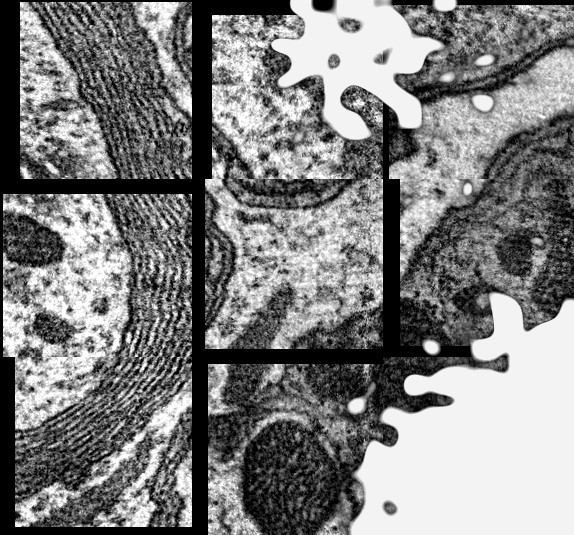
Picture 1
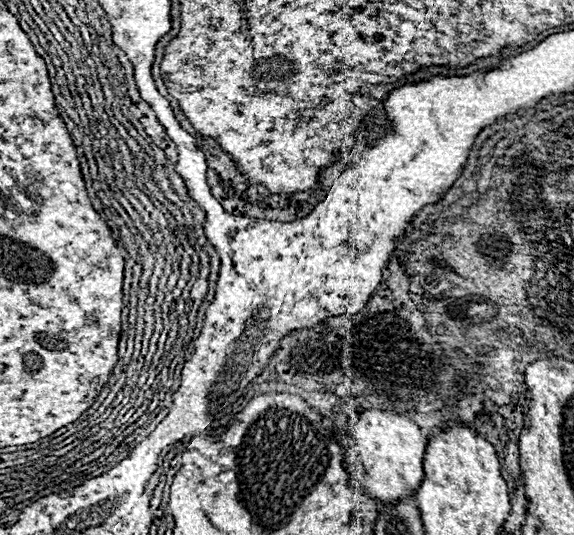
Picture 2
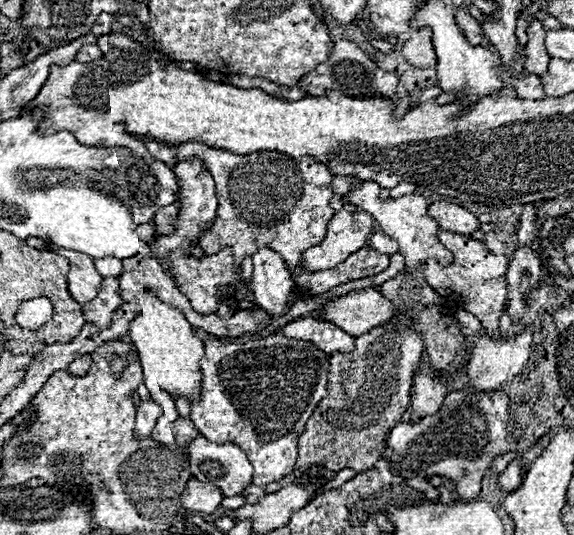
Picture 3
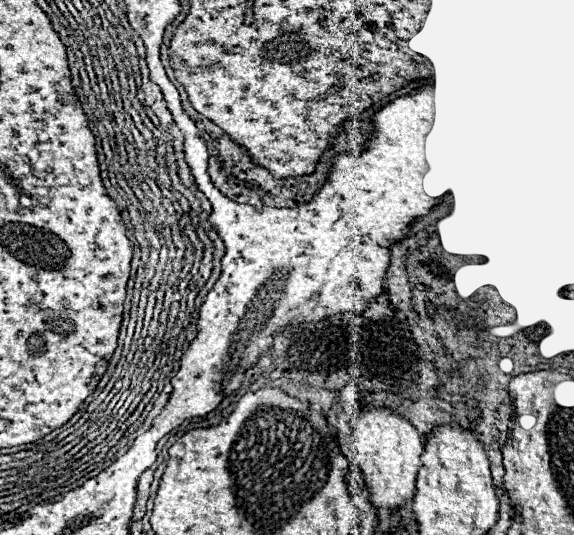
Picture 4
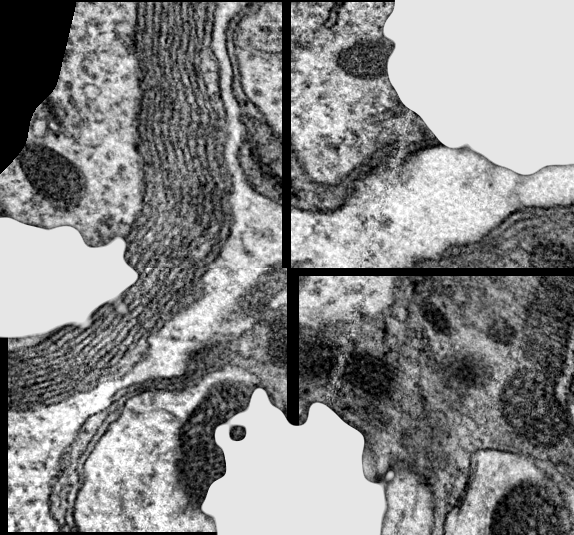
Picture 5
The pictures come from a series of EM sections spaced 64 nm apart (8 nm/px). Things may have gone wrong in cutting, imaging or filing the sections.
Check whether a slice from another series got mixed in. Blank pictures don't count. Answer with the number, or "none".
3

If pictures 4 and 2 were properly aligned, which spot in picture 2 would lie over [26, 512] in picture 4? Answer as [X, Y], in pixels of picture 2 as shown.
[31, 508]

